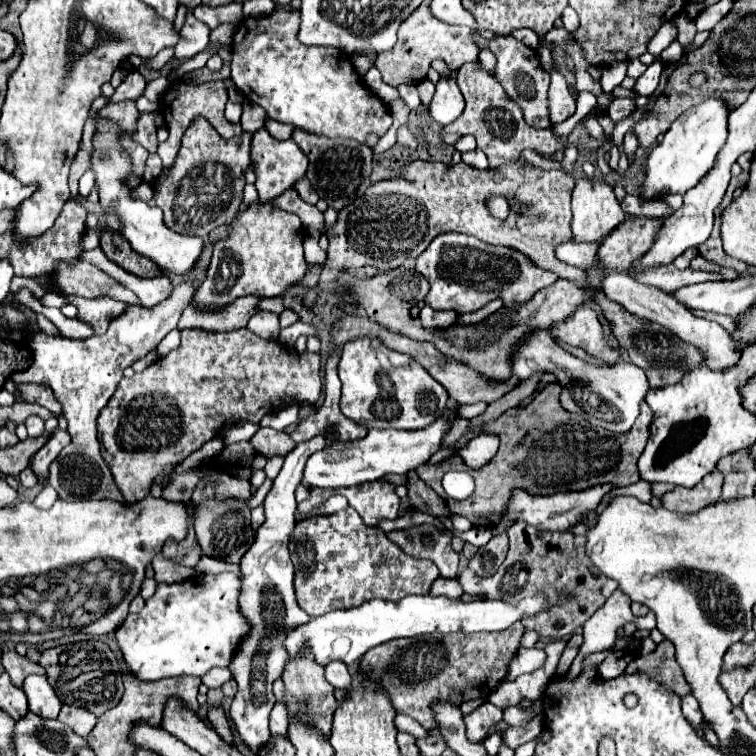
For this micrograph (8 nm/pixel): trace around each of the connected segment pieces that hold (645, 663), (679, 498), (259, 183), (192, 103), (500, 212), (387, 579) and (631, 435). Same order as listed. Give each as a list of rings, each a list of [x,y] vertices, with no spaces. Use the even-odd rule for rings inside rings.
[[[668,640],[658,644],[658,648],[654,652],[650,652],[646,656],[636,656],[630,662],[630,666],[626,668],[626,674],[632,674],[634,670],[646,672],[650,678],[668,686],[678,696],[684,696],[690,692],[690,686],[686,686],[686,680],[682,676],[682,668],[678,668],[672,644]]]
[[[714,470],[710,472],[710,476],[704,476],[702,482],[694,488],[674,488],[672,492],[666,492],[662,496],[662,506],[674,512],[698,512],[704,506],[720,500],[722,480],[724,476]]]
[[[264,128],[254,132],[250,160],[252,160],[252,168],[256,172],[256,184],[254,186],[260,194],[259,202],[261,203],[280,196],[282,192],[286,192],[294,182],[298,182],[306,174],[306,156],[304,156],[304,152],[292,140],[278,142]]]
[[[218,80],[218,82],[198,84],[198,86],[180,82],[180,84],[178,84],[178,90],[176,90],[176,94],[174,94],[174,98],[172,98],[172,94],[164,94],[164,96],[162,96],[162,116],[164,116],[166,126],[168,126],[168,132],[170,132],[170,138],[158,146],[158,156],[162,158],[164,170],[170,168],[170,164],[174,162],[174,158],[176,158],[176,154],[178,154],[178,148],[180,148],[182,134],[184,134],[184,130],[194,122],[196,116],[206,118],[222,138],[234,138],[234,136],[242,134],[242,126],[232,124],[232,122],[228,122],[228,120],[224,118],[226,100],[228,100],[228,92],[226,92],[224,82],[220,82],[220,80]]]
[[[494,196],[488,199],[487,207],[490,214],[501,221],[505,220],[509,214],[507,200],[502,196]]]
[[[350,506],[330,516],[318,516],[318,518],[308,518],[304,522],[296,522],[288,550],[294,562],[296,602],[310,616],[322,616],[332,610],[346,610],[346,608],[362,606],[366,600],[372,600],[372,598],[396,602],[408,594],[428,594],[432,582],[440,576],[432,560],[410,558],[398,552],[398,546],[390,544],[390,540],[380,528],[370,528],[362,524],[362,518]]]
[[[552,382],[534,398],[528,408],[510,408],[498,420],[486,424],[486,432],[494,432],[500,436],[500,450],[486,466],[474,470],[468,468],[460,456],[450,456],[442,464],[424,464],[416,470],[418,476],[448,502],[452,512],[458,512],[460,516],[480,516],[480,524],[488,524],[490,528],[492,520],[494,526],[502,520],[508,500],[516,488],[522,488],[532,496],[546,496],[558,490],[584,490],[598,484],[612,484],[620,488],[638,482],[640,476],[636,462],[644,452],[652,422],[652,412],[648,404],[642,402],[642,412],[634,428],[626,434],[574,434],[574,424],[584,426],[586,422],[578,414],[570,414],[560,406],[560,390],[562,386],[558,382]],[[448,470],[466,470],[474,476],[476,490],[470,498],[454,500],[446,496],[442,488],[442,476]]]

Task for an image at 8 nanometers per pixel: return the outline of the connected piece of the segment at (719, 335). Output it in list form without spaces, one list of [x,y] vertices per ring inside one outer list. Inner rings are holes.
[[[602,268],[602,272],[604,272],[602,290],[604,290],[604,294],[606,294],[610,300],[622,304],[622,306],[624,306],[628,312],[632,312],[634,316],[640,316],[640,318],[644,318],[644,320],[662,324],[664,328],[672,330],[672,332],[674,332],[678,338],[682,338],[684,342],[698,346],[698,348],[704,352],[704,358],[706,358],[706,366],[708,366],[708,368],[712,368],[712,370],[722,370],[722,368],[734,366],[734,364],[740,360],[738,342],[732,340],[732,336],[730,336],[720,324],[710,322],[710,320],[704,320],[704,318],[696,318],[696,316],[690,314],[688,308],[684,308],[672,294],[662,292],[660,288],[646,286],[646,284],[634,280],[628,270],[618,272],[618,270]]]

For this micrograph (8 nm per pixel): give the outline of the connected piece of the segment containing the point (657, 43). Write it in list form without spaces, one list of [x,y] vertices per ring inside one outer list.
[[[666,20],[666,22],[660,26],[660,30],[656,32],[656,36],[650,40],[648,52],[654,54],[654,56],[660,56],[660,52],[662,52],[664,48],[668,48],[674,40],[676,40],[676,26],[674,26],[672,20]]]

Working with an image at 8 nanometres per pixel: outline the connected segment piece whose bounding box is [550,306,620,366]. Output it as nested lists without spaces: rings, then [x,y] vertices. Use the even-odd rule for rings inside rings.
[[[580,306],[576,314],[566,318],[566,322],[558,324],[554,330],[550,330],[552,336],[562,338],[566,344],[586,350],[586,354],[602,358],[604,364],[614,366],[620,358],[618,348],[612,348],[602,332],[602,324],[596,316],[596,312],[588,306]]]

